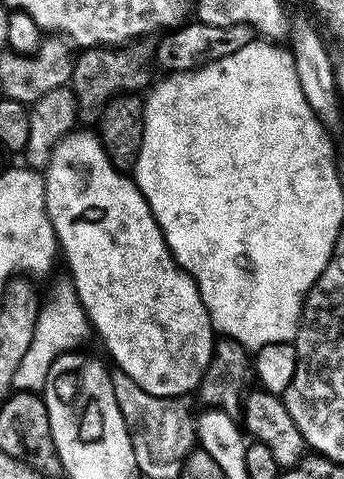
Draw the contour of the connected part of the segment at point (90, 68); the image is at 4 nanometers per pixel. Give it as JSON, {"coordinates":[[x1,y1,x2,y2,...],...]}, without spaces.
{"coordinates":[[134,41,128,45,118,45,116,47,89,47,76,56,73,64,71,86,74,95,77,97,77,105,82,116,100,116,116,95,136,92,141,89,137,87,143,86,145,82,147,82,146,84,150,82,149,75,145,70,148,69,149,63,151,67,151,60,154,58,155,51,152,46,148,47,147,44,148,42,145,41]]}

